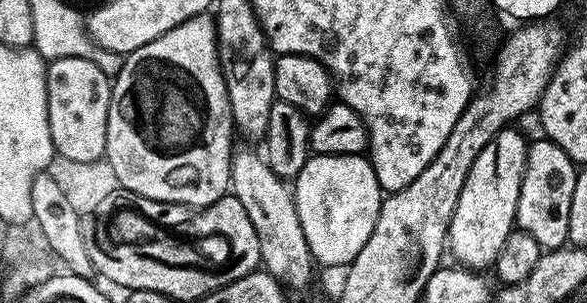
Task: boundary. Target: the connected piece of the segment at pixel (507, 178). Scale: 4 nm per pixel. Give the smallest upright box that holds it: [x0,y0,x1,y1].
[447,128,527,272]

